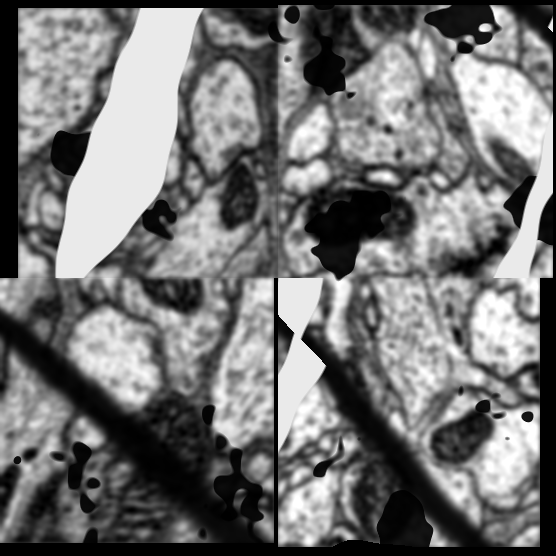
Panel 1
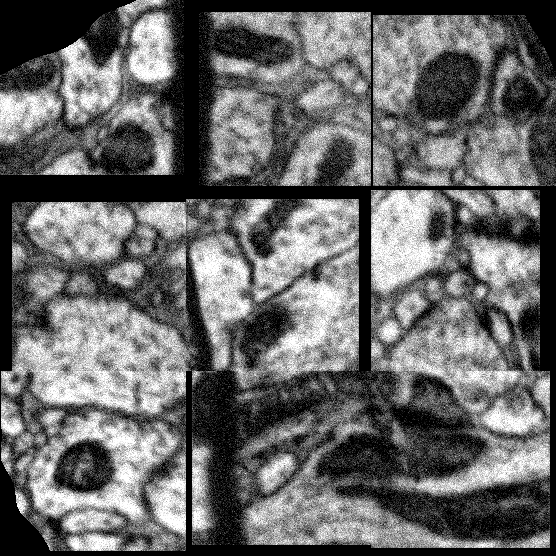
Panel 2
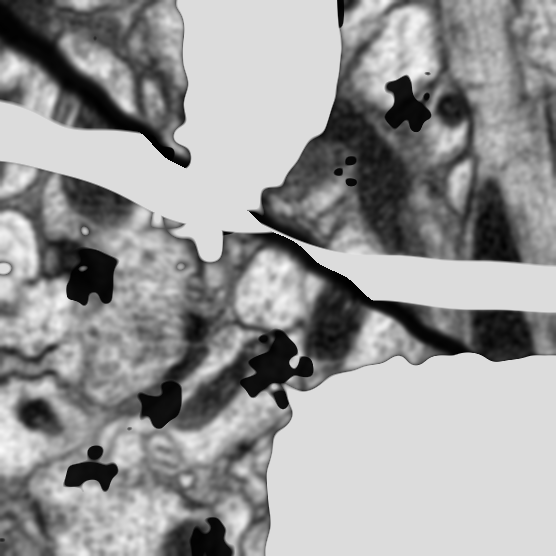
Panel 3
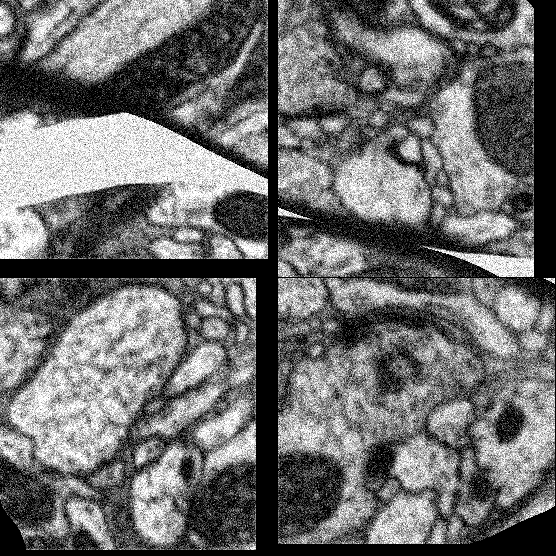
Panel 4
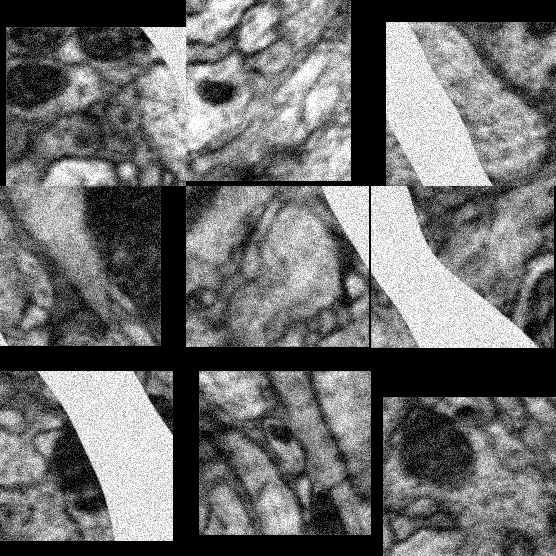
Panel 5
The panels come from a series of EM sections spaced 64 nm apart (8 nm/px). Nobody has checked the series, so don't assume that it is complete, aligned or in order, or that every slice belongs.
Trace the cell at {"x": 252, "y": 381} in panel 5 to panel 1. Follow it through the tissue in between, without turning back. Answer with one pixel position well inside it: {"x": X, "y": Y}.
{"x": 111, "y": 364}

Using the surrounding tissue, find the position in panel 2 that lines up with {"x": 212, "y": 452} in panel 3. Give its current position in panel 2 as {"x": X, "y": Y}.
{"x": 377, "y": 156}

